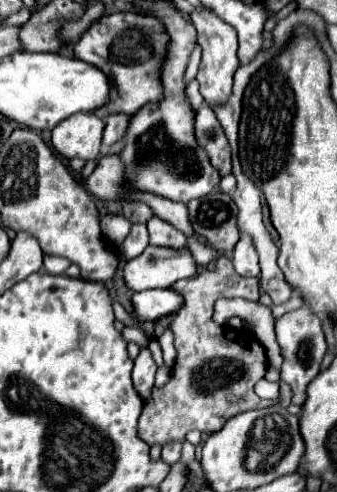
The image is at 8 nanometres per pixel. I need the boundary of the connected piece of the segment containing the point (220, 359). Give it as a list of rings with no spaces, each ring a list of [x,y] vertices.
[[[222,256],[216,260],[214,270],[202,268],[196,276],[178,280],[170,288],[184,298],[182,308],[168,326],[174,334],[178,356],[170,380],[160,388],[152,388],[138,418],[138,436],[150,446],[184,440],[184,434],[190,430],[212,434],[218,432],[230,416],[276,404],[274,400],[262,400],[254,394],[254,384],[264,378],[268,368],[266,350],[258,338],[248,330],[234,330],[212,320],[212,308],[218,298],[258,300],[258,278],[238,276],[230,258]]]

